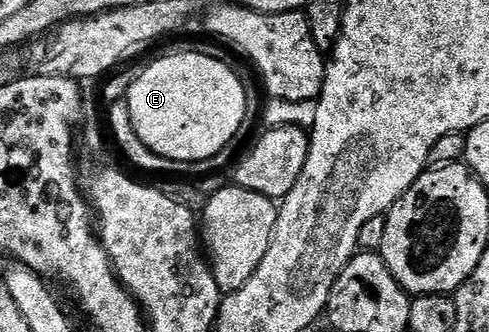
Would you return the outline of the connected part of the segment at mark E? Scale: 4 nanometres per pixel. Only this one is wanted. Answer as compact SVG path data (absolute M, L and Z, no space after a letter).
M198 51L166 55L163 59L156 60L151 67L144 68L142 76L130 87L128 102L132 125L140 141L144 141L148 149L165 159L185 163L204 161L220 153L220 149L224 149L224 145L236 137L240 125L246 119L246 88L247 84L242 83L241 77L228 64L221 63L210 55L201 55Z

